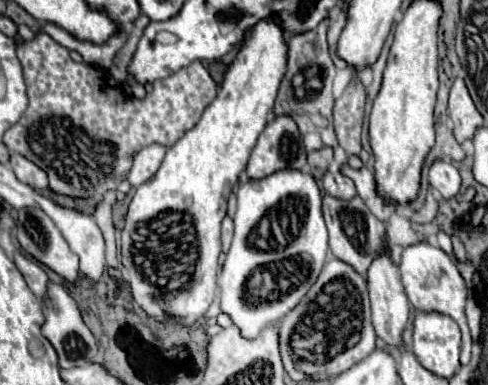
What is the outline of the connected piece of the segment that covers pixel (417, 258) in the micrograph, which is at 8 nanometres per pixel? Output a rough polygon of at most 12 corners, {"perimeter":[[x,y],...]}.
{"perimeter":[[428,242],[404,248],[400,274],[420,312],[442,312],[462,330],[470,362],[464,314],[468,288],[458,268]]}

